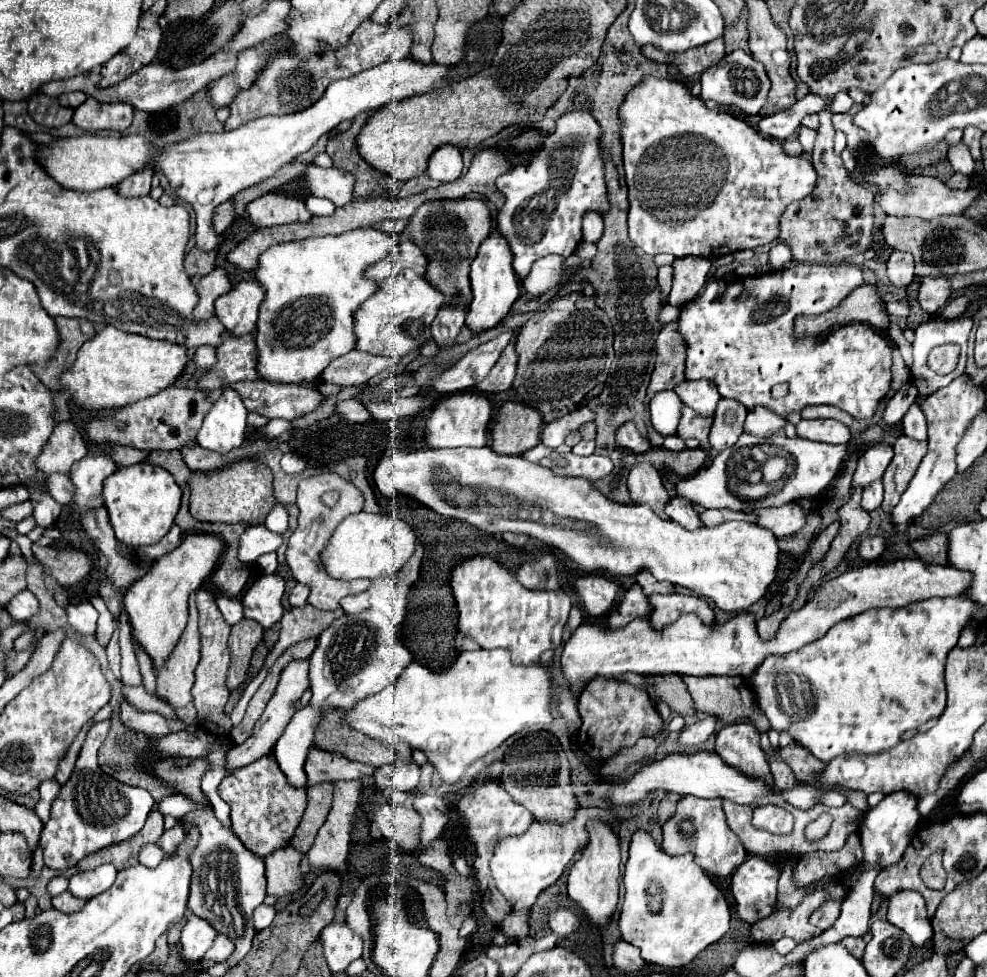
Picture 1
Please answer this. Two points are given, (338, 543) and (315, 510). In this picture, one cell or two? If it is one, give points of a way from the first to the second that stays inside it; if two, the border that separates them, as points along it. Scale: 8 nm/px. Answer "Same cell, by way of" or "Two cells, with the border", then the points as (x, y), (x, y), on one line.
Two cells, with the border (352, 515), (346, 517), (338, 525), (338, 528), (328, 539), (325, 549), (322, 549), (322, 552), (319, 554), (323, 566)

